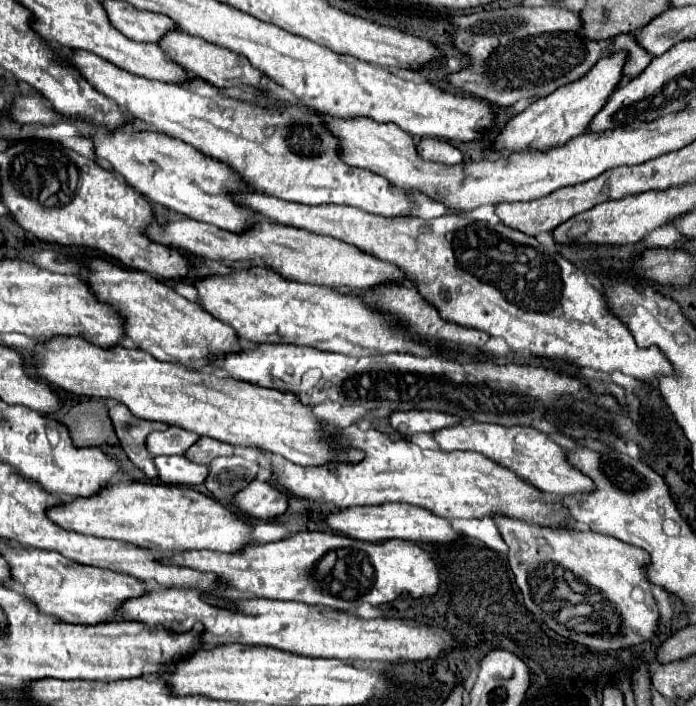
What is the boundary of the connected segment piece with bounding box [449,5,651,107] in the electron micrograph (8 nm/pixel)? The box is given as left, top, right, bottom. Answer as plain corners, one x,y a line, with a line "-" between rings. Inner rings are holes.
557,5
479,11
459,15
453,23
457,25
453,43
463,49
473,63
467,69
449,75
449,81
477,99
489,101
497,107
509,107
525,97
549,95
561,85
581,79
601,57
615,51
629,51
623,73
631,77
639,75
651,61
651,55
637,43
633,33
591,41
583,35
579,13

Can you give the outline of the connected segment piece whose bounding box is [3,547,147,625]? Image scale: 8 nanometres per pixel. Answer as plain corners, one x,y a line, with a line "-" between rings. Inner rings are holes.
17,547
11,551
3,551
3,557
11,567
17,589
23,591
31,601
35,601
39,609
43,609
43,613
53,613
67,623
97,625
115,621
117,611
125,601
147,593
145,585
131,575
79,565
75,561
67,561
61,553

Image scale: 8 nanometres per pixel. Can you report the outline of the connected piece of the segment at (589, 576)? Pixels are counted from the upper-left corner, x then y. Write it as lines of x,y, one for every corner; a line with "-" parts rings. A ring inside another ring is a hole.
503,515
493,517
493,521
499,525
503,541
509,547
509,565
523,593
525,607
545,621
549,629
565,639
601,651
641,645
655,635
659,607
645,575
651,559
643,549
591,531
563,533
563,529
539,529
547,551
529,551
531,545
521,531
523,521
-
635,591
641,591
645,597
637,597
-
581,603
587,607
579,607

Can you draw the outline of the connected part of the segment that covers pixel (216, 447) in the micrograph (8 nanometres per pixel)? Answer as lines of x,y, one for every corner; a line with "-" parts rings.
201,437
195,445
191,445
191,449
185,453
185,457
189,461
195,463
203,463
209,465
209,461
213,461
215,457
223,457
223,455
233,455
233,447
223,443
223,441
215,441
211,437

